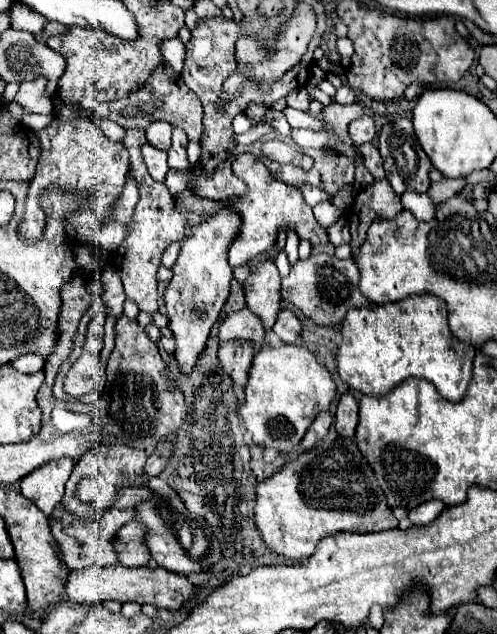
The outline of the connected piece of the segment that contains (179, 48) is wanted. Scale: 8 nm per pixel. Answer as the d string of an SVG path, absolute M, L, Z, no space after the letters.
M168 39L166 43L162 43L162 55L164 55L164 63L168 63L176 73L182 71L186 47L178 39Z

